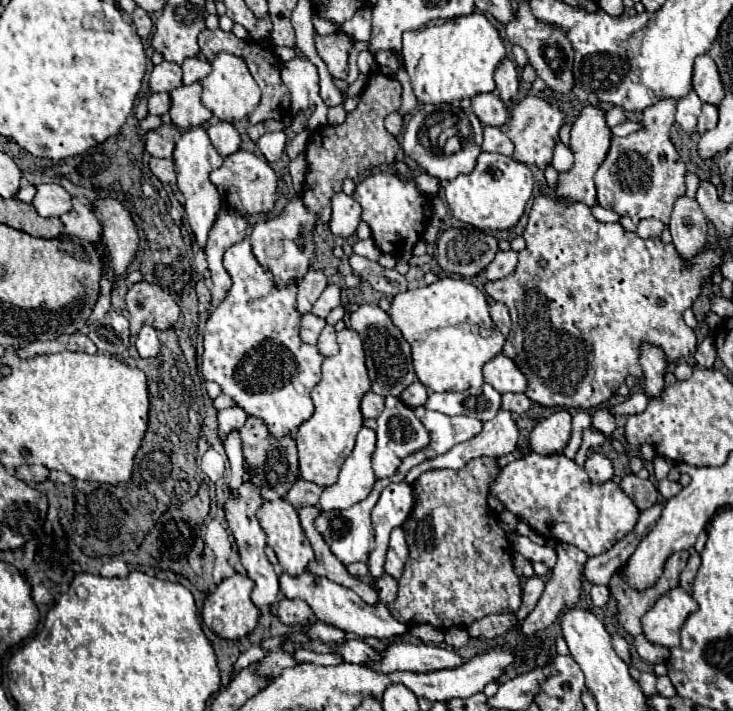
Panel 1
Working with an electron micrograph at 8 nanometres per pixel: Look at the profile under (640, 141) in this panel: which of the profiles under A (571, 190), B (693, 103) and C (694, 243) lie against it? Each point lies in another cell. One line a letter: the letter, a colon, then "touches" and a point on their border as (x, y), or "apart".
A: touches (597, 170)
B: touches (675, 111)
C: touches (672, 208)

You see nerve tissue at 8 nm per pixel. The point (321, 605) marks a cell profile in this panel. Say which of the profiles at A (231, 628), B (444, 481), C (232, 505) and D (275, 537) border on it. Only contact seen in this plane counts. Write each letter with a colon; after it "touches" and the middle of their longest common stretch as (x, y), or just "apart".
A: apart
B: touches (395, 617)
C: touches (279, 587)
D: touches (293, 575)

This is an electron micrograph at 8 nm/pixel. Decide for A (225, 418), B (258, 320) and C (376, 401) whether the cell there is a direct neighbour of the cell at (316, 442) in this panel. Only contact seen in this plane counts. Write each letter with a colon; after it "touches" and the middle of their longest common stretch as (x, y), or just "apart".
A: apart
B: touches (311, 398)
C: touches (360, 404)

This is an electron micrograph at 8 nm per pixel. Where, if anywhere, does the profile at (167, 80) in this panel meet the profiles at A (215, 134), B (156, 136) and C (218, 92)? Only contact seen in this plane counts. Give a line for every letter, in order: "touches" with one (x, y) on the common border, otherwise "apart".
A: apart
B: apart
C: apart

